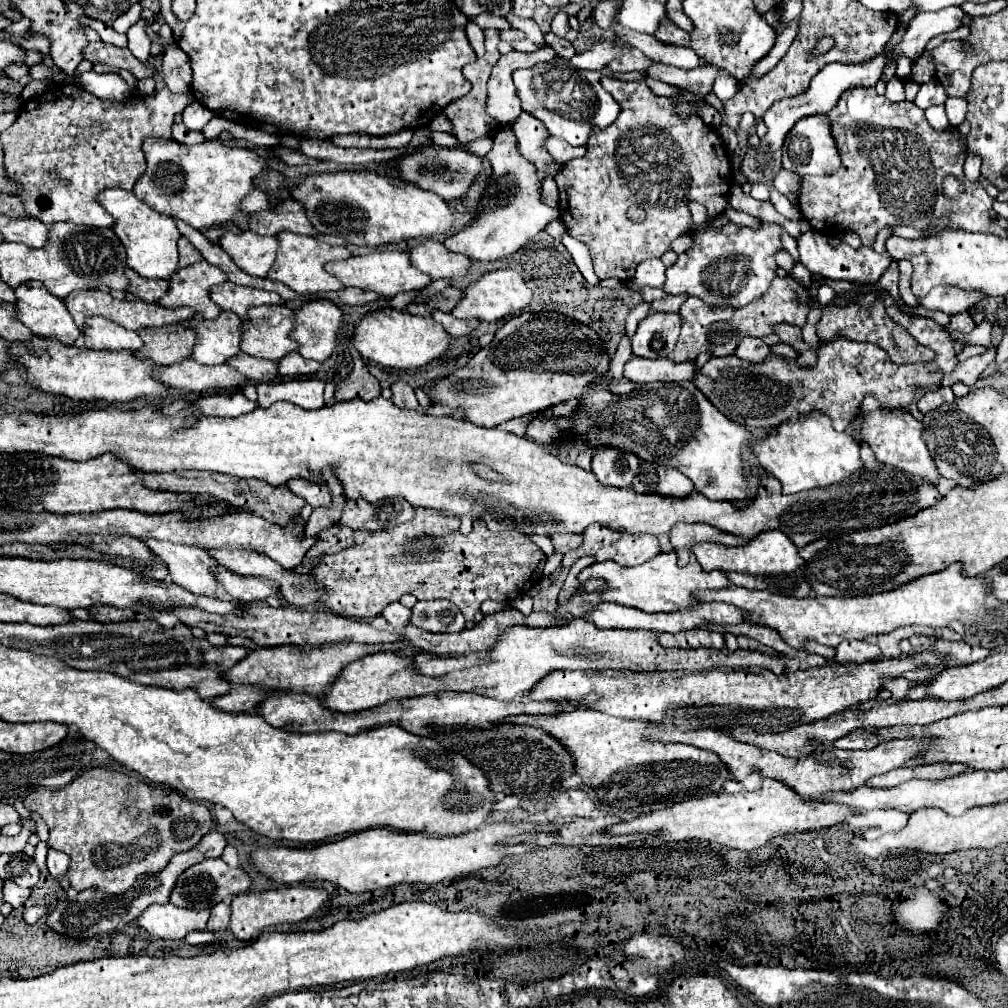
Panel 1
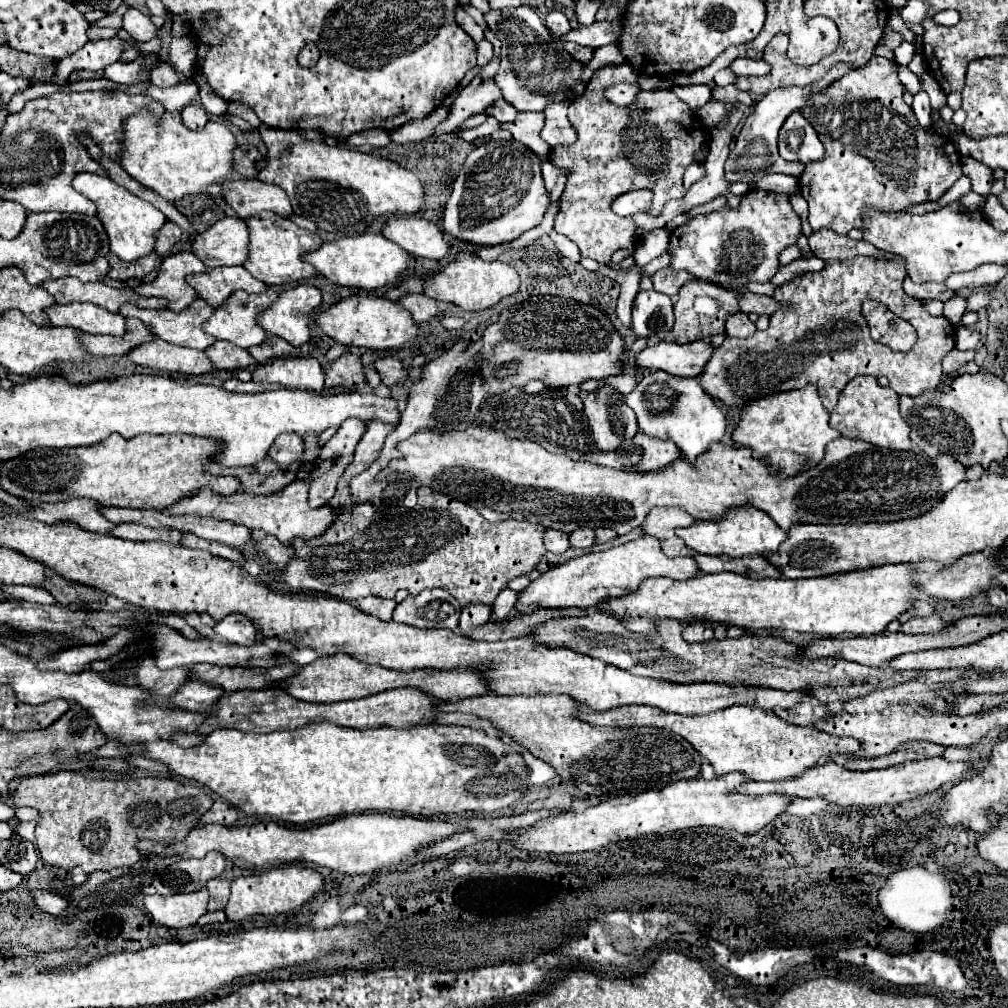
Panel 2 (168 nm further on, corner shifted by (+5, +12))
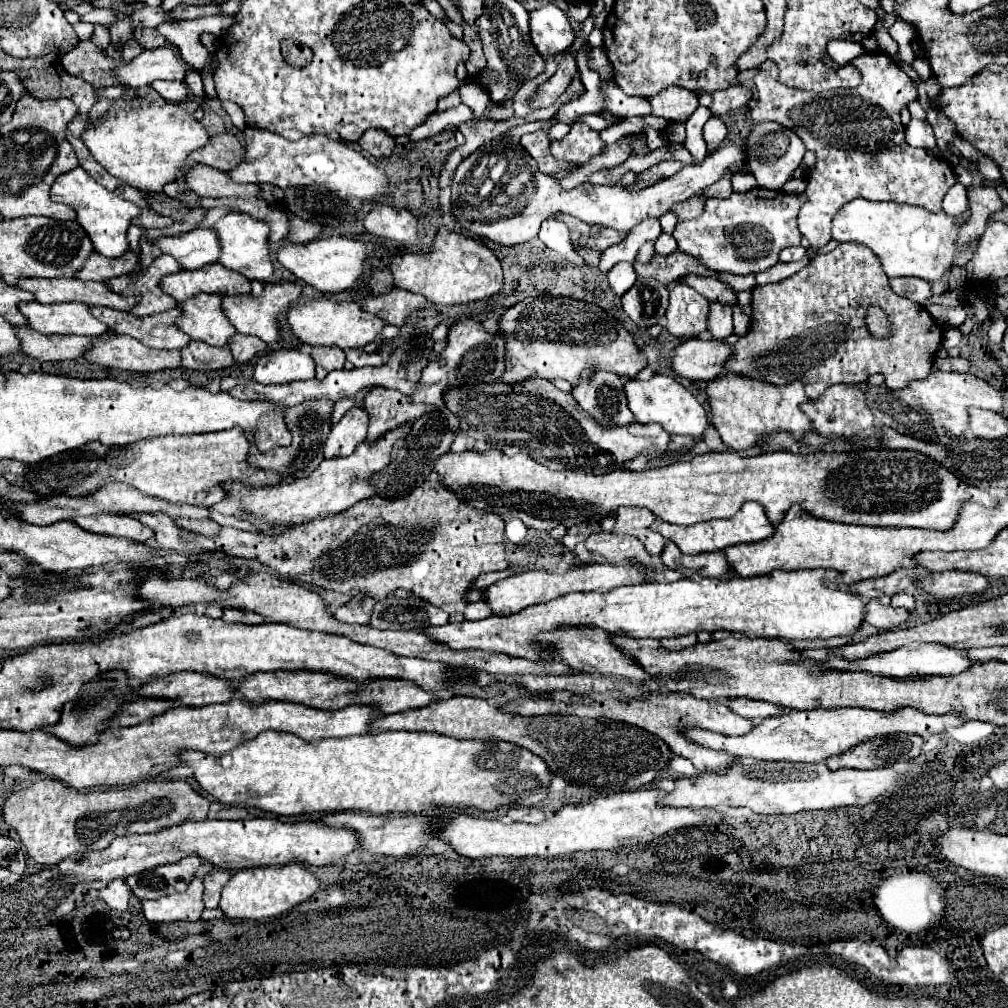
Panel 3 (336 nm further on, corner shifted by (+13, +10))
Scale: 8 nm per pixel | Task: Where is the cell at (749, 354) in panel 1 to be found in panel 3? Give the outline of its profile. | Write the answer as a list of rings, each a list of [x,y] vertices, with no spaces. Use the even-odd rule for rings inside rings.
[[[710,304],[708,312],[708,330],[716,340],[724,340],[734,332],[732,326],[732,306],[728,304]]]

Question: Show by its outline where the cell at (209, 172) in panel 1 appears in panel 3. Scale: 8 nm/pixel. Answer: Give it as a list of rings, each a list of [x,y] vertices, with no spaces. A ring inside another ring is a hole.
[[[140,86],[140,88],[126,88],[124,94],[112,102],[106,116],[96,118],[86,126],[82,138],[84,138],[84,144],[88,146],[90,154],[112,176],[130,184],[132,188],[138,188],[138,190],[144,190],[144,192],[160,192],[164,184],[174,180],[174,174],[178,174],[178,170],[184,166],[190,152],[206,144],[208,132],[184,108],[180,108],[178,104],[164,102],[154,88]]]

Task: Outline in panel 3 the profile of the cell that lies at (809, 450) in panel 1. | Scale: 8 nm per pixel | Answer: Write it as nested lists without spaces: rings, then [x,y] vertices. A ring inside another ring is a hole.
[[[722,374],[716,380],[708,382],[706,388],[708,404],[712,412],[712,424],[718,430],[722,442],[738,452],[750,450],[764,436],[770,436],[776,430],[790,430],[796,438],[802,438],[804,432],[810,432],[810,420],[802,414],[800,406],[808,402],[802,382],[792,382],[786,386],[774,386],[770,382],[752,380],[742,374]]]

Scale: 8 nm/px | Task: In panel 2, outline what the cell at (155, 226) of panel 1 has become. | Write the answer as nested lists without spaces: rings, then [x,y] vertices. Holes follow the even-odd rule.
[[[84,172],[84,174],[78,174],[72,184],[80,194],[90,198],[98,206],[98,218],[102,220],[110,236],[110,250],[118,258],[122,258],[124,262],[136,262],[148,256],[150,252],[154,252],[158,232],[166,224],[166,216],[160,210],[156,210],[150,202],[134,196],[132,192],[128,192],[126,188],[118,186],[114,180],[104,176]]]

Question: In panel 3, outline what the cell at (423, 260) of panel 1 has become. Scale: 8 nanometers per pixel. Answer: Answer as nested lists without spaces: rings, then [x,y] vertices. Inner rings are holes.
[[[374,204],[364,218],[366,232],[412,246],[418,240],[418,220],[406,208]]]

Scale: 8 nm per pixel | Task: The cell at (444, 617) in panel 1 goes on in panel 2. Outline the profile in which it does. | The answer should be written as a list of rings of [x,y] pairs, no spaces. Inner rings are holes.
[[[442,588],[422,590],[416,596],[406,596],[396,604],[394,620],[414,624],[416,628],[458,628],[460,604]]]

